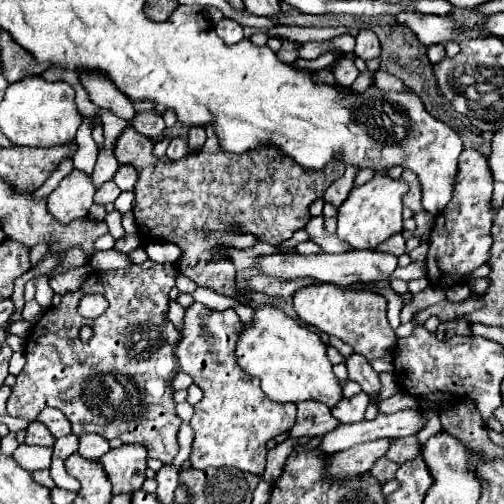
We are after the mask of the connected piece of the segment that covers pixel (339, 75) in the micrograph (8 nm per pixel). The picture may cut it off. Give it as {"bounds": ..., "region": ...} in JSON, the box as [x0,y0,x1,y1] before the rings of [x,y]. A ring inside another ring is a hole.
{"bounds":[331,56,359,86],"region":[[[343,56],[341,60],[335,60],[331,64],[331,72],[341,86],[351,86],[355,82],[355,78],[359,76],[359,70],[355,68],[355,64],[349,56]]]}

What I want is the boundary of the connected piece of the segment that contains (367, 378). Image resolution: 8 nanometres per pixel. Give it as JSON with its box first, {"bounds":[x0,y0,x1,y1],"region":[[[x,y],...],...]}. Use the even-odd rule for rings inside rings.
{"bounds":[345,352,379,394],"region":[[[355,352],[355,354],[347,356],[345,366],[347,366],[347,372],[349,372],[349,380],[359,382],[363,392],[367,392],[367,394],[379,392],[379,376],[361,354]]]}

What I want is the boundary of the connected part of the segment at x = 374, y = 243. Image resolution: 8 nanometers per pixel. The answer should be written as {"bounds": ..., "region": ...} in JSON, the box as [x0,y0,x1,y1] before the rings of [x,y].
{"bounds":[337,170,407,250],"region":[[[385,170],[375,172],[375,178],[365,186],[351,190],[349,198],[339,208],[337,236],[353,250],[375,250],[389,236],[403,230],[401,196],[407,192],[407,186],[403,184],[403,180],[389,180],[385,174]]]}

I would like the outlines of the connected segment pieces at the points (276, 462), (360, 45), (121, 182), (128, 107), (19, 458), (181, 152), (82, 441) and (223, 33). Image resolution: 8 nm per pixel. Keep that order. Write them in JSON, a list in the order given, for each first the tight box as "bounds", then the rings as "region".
[{"bounds":[261,438,303,482],"region":[[[287,438],[285,442],[277,444],[277,446],[267,454],[267,466],[265,466],[265,472],[263,472],[263,476],[261,476],[265,482],[275,482],[275,480],[279,478],[279,472],[283,470],[283,464],[285,464],[287,456],[291,454],[293,446],[299,444],[299,442],[303,442],[303,440],[289,440],[289,438]]]},{"bounds":[355,30,381,60],"region":[[[359,30],[357,38],[355,38],[355,54],[363,60],[369,60],[369,58],[379,58],[381,56],[381,44],[375,36],[373,30]]]},{"bounds":[113,166,137,190],"region":[[[119,166],[119,170],[115,172],[113,180],[115,180],[115,184],[117,184],[121,190],[133,190],[133,186],[135,186],[135,182],[137,182],[137,172],[135,172],[135,168],[131,168],[131,166]]]},{"bounds":[79,76,135,120],"region":[[[79,76],[85,90],[89,92],[89,98],[95,106],[113,112],[119,118],[125,120],[133,120],[135,118],[135,108],[133,102],[127,100],[127,96],[123,96],[123,92],[119,92],[109,80],[105,82],[101,76]]]},{"bounds":[12,443,52,471],"region":[[[22,443],[12,456],[23,468],[29,471],[36,471],[50,467],[52,453],[52,447],[30,446]]]},{"bounds":[167,138,189,162],"region":[[[173,138],[169,148],[167,148],[167,158],[175,162],[175,160],[181,160],[187,152],[189,152],[187,150],[187,140],[185,138]]]},{"bounds":[78,434,111,460],"region":[[[81,434],[79,436],[78,453],[84,458],[99,460],[107,450],[111,450],[109,440],[97,434]]]},{"bounds":[215,18,243,46],"region":[[[223,18],[221,22],[217,22],[215,24],[215,32],[229,46],[237,44],[239,40],[243,40],[243,28],[235,20],[229,20],[229,18]]]}]

